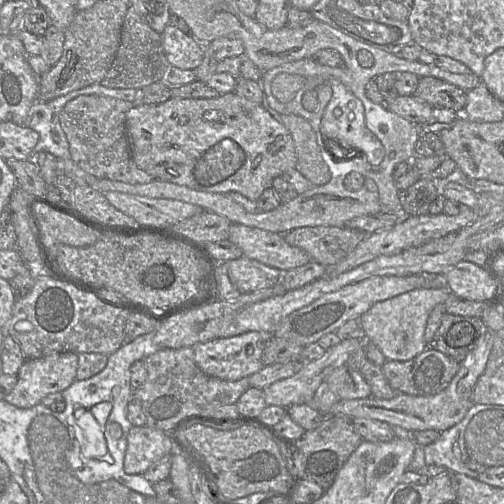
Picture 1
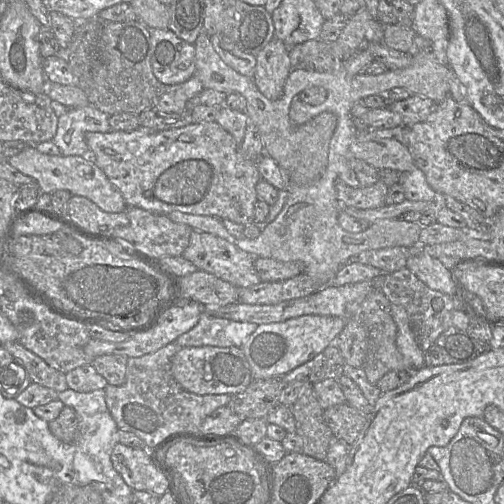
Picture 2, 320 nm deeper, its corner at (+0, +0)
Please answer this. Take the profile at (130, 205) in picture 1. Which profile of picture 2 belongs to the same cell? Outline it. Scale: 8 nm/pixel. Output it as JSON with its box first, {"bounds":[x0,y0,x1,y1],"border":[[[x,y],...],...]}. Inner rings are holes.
{"bounds":[7,145,127,213],"border":[[[27,145],[25,149],[10,157],[7,161],[23,174],[32,177],[38,183],[42,193],[52,194],[58,190],[67,190],[72,195],[82,196],[91,200],[101,210],[108,213],[124,212],[127,208],[120,191],[93,162],[92,158],[48,155],[39,152],[36,145]]]}

